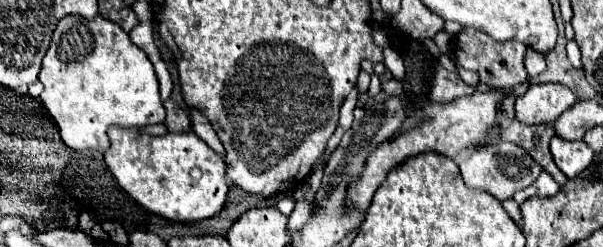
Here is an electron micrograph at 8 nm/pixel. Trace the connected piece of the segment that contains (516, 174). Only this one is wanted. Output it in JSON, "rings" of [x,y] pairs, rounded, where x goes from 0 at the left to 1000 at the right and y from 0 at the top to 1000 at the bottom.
{"rings":[[[823,571],[816,587],[796,595],[783,611],[766,660],[760,652],[760,668],[766,668],[766,725],[776,757],[803,765],[813,789],[819,789],[826,814],[849,806],[856,773],[872,765],[899,700],[899,676],[862,587],[842,571]]]}

